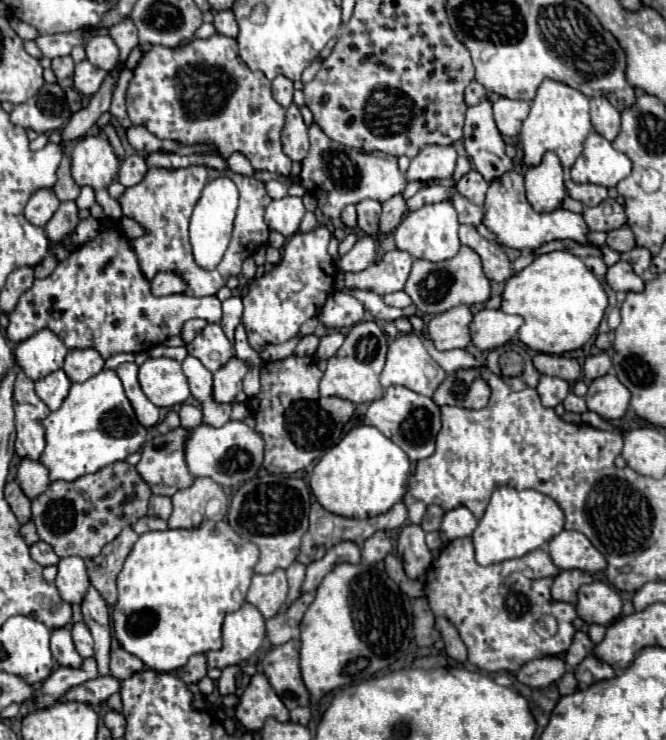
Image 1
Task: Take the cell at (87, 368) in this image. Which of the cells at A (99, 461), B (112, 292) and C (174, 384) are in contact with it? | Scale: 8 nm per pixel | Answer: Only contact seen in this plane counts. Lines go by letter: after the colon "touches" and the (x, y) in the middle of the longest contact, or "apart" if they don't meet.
A: touches (88, 378)
B: touches (89, 347)
C: apart

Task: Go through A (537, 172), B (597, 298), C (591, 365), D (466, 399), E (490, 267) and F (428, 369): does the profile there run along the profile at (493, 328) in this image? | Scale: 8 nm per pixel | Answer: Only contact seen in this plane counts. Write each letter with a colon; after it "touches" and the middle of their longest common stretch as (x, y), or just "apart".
A: apart
B: touches (515, 314)
C: apart
D: apart
E: apart
F: apart

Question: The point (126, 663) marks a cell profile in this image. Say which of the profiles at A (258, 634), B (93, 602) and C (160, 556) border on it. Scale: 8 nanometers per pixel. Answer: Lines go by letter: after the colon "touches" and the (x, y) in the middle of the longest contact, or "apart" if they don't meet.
A: apart
B: touches (109, 659)
C: touches (132, 654)

